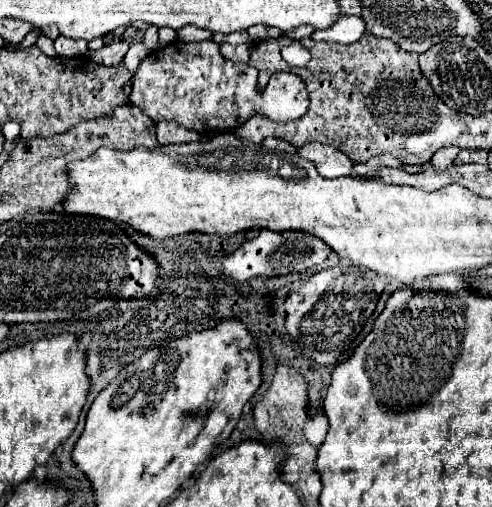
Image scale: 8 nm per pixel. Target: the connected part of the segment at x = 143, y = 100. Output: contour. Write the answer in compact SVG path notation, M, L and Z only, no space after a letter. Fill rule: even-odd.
M175 40L145 56L133 76L133 92L129 100L155 122L173 120L199 134L235 130L253 114L285 124L299 120L307 112L309 96L297 74L274 73L263 92L257 92L257 74L257 68L251 68L249 64L223 58L219 44L213 40L193 44Z

